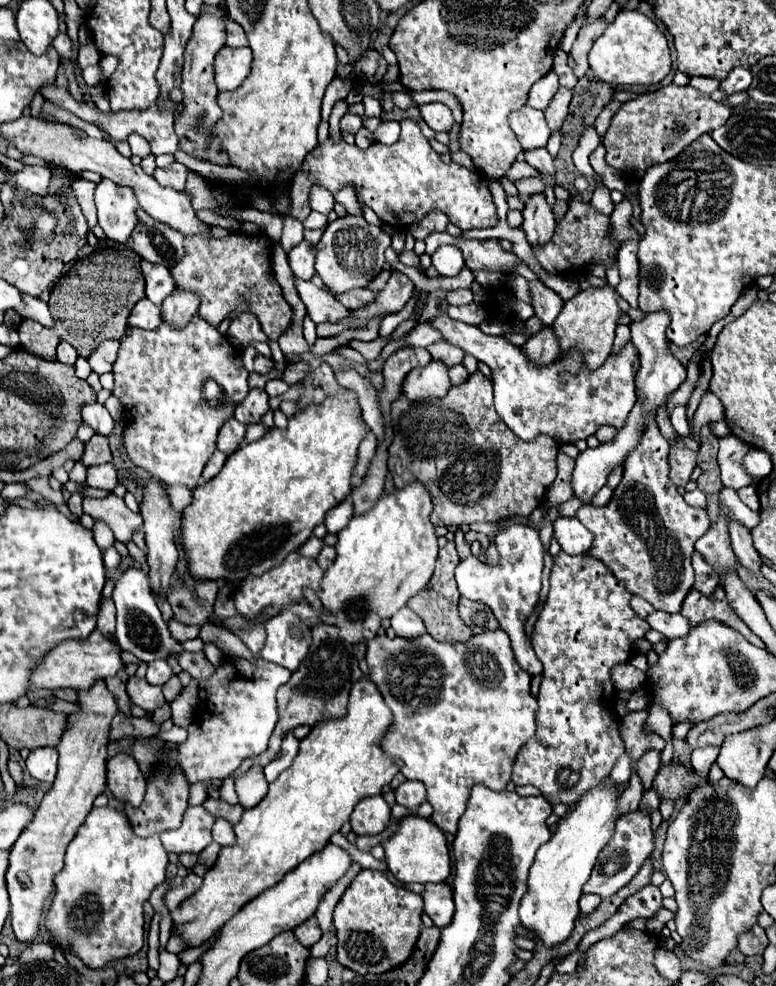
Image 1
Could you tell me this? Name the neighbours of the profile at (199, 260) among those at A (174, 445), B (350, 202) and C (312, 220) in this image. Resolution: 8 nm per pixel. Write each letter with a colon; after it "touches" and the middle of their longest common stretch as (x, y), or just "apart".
A: touches (206, 320)
B: apart
C: apart

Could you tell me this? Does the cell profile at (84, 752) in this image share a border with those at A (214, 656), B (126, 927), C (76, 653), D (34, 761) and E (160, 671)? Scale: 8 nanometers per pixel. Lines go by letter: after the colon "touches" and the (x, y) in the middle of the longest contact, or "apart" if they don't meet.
A: apart
B: touches (66, 849)
C: touches (92, 686)
D: touches (57, 764)
E: apart

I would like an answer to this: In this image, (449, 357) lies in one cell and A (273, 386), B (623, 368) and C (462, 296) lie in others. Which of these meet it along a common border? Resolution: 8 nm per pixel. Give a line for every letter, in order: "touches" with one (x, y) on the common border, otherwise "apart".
A: apart
B: touches (455, 345)
C: apart

